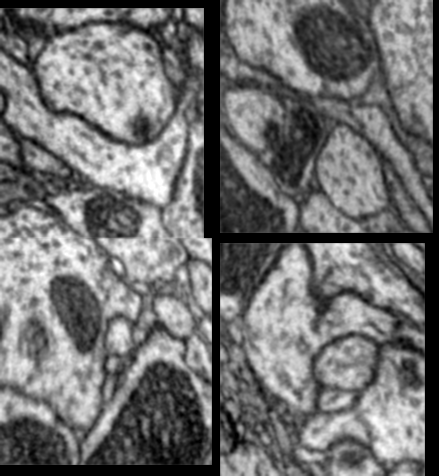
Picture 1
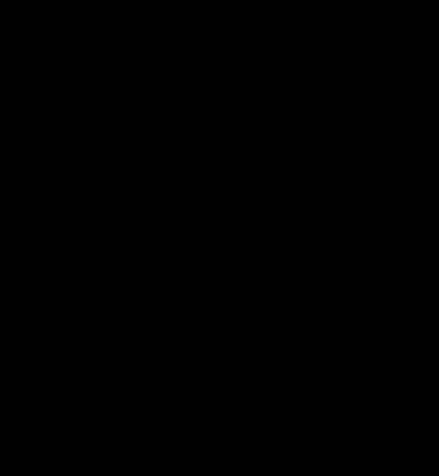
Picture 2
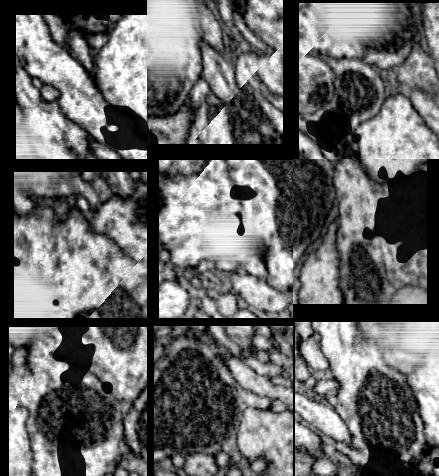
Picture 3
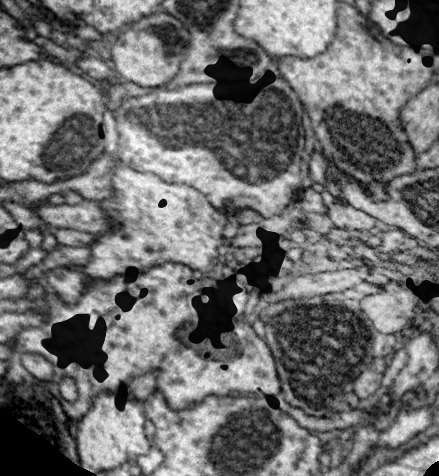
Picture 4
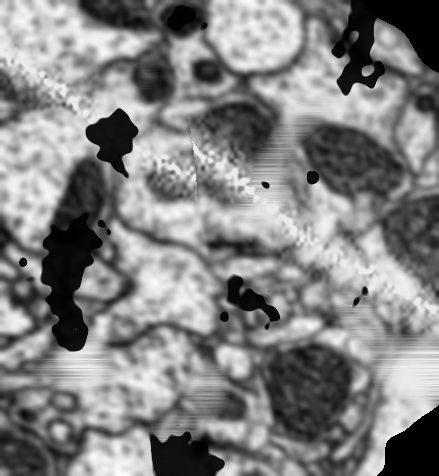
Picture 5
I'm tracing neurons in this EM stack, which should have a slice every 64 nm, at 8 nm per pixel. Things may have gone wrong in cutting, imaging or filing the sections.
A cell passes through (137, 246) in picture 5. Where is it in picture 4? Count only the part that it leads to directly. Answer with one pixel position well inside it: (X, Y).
(165, 222)

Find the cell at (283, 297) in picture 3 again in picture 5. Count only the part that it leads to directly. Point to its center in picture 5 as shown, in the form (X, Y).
(246, 267)

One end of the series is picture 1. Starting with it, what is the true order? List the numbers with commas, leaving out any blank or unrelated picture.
1, 3, 4, 5

